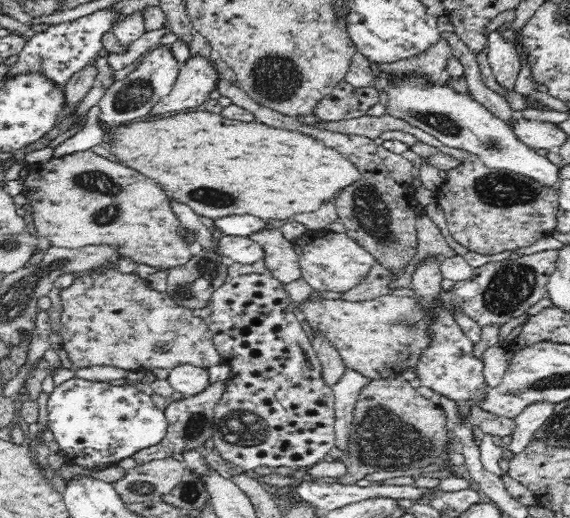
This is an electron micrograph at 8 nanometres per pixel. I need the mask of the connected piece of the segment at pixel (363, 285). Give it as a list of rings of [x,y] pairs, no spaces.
[[[376,261],[366,278],[363,278],[354,288],[342,293],[341,299],[350,302],[362,302],[382,295],[390,295],[391,289],[388,288],[388,285],[394,280],[394,276],[394,272]]]

